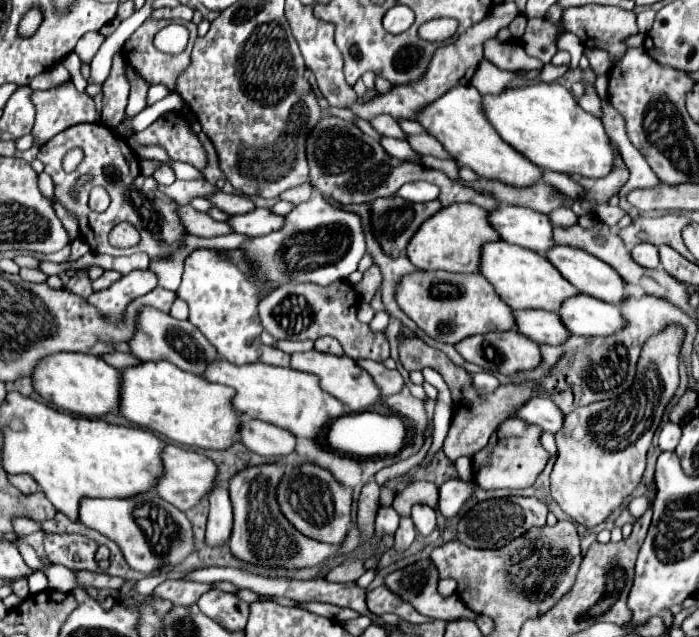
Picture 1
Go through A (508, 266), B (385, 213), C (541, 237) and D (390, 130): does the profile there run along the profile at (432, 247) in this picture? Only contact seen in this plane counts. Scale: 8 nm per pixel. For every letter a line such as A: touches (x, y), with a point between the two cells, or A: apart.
A: touches (481, 252)
B: touches (418, 228)
C: touches (492, 226)
D: apart

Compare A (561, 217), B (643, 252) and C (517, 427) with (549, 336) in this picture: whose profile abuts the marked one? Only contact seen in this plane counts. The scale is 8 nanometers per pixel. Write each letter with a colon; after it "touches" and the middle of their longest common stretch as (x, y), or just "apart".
A: apart
B: apart
C: apart

